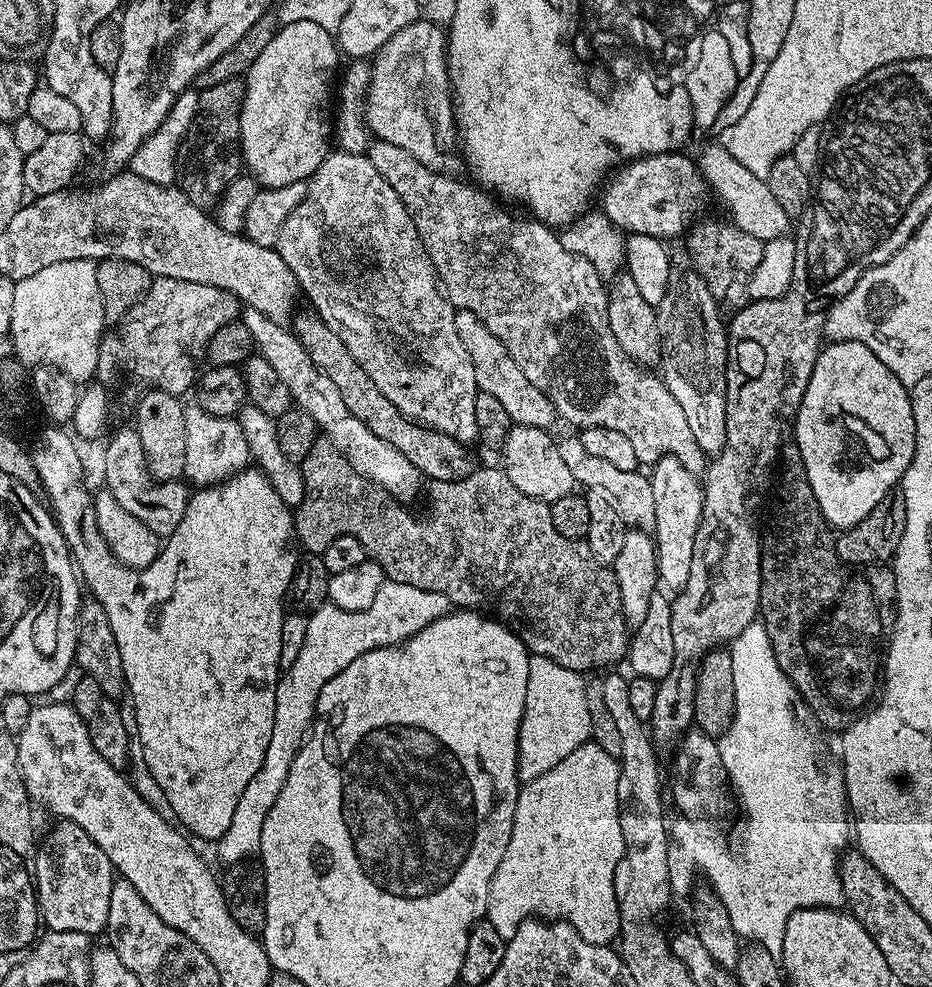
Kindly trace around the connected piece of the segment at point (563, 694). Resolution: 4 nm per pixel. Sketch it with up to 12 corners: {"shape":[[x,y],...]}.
{"shape":[[529,655],[524,782],[589,743],[585,677]]}

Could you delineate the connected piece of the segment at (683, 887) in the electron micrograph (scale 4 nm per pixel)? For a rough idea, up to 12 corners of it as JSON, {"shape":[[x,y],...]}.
{"shape":[[763,622],[730,651],[722,766],[746,826],[670,824],[673,893],[701,872],[745,941],[839,909],[843,775],[792,713]]}

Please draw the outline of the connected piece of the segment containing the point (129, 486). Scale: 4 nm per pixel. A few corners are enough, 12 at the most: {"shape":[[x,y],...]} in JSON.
{"shape":[[135,427],[104,448],[106,490],[138,522],[167,538],[190,488],[155,480]]}

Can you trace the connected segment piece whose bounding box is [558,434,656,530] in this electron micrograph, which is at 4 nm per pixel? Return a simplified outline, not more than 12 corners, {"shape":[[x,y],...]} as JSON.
{"shape":[[579,435],[561,439],[577,485],[606,494],[625,525],[655,529],[654,486],[643,471],[594,458]]}

